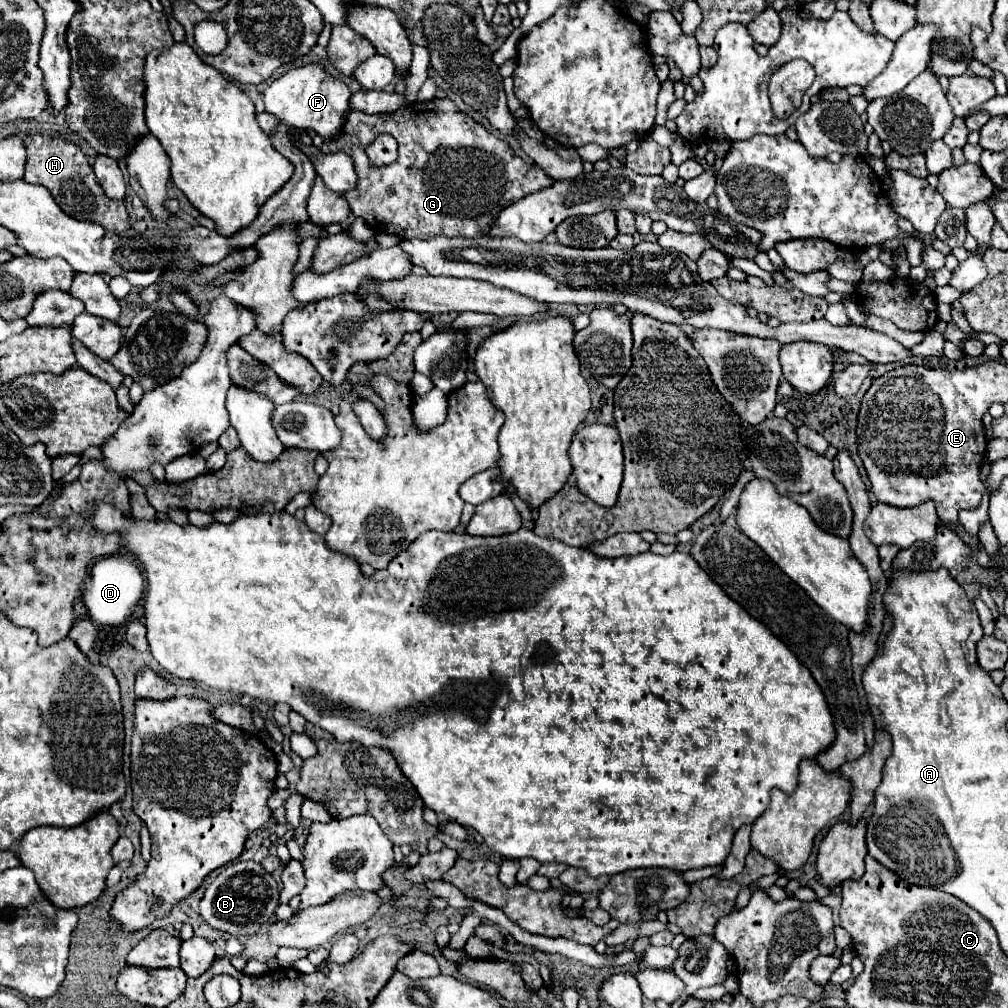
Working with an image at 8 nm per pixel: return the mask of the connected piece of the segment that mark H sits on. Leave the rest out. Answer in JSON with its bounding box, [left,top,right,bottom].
[24,134,130,232]

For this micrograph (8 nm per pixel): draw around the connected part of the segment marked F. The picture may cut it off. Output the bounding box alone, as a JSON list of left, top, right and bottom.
[264,64,350,138]

